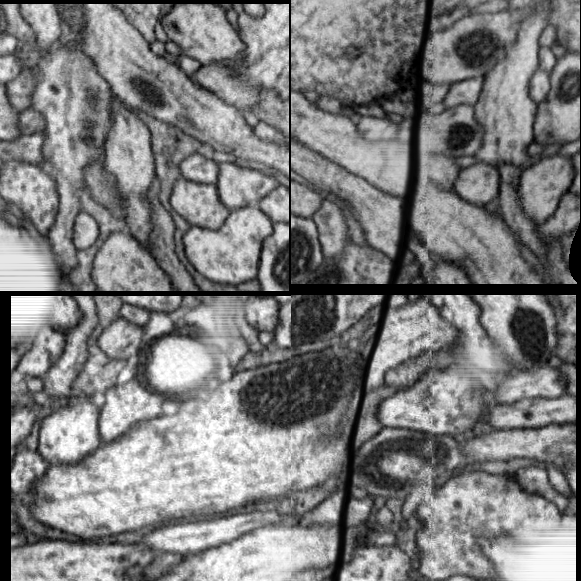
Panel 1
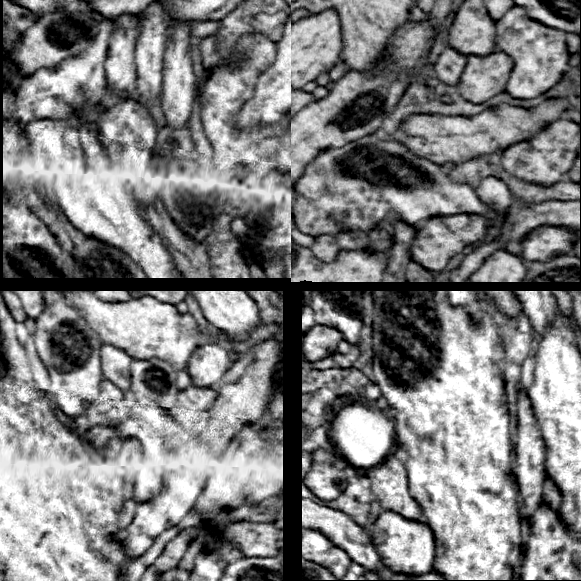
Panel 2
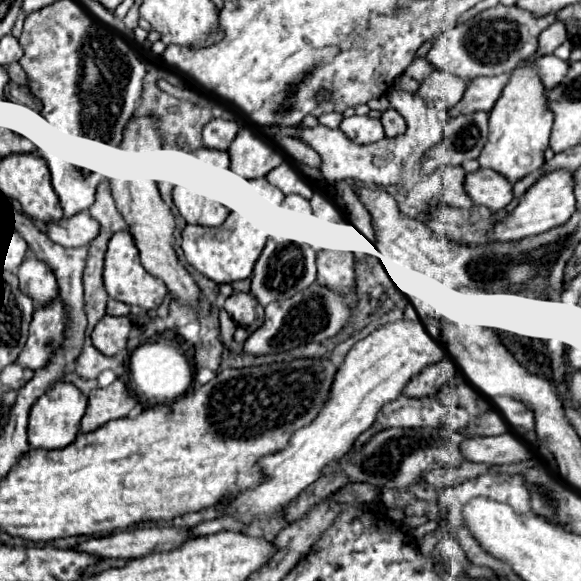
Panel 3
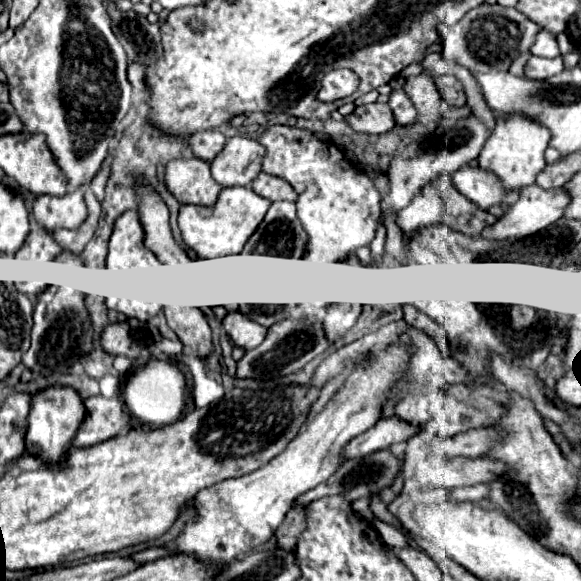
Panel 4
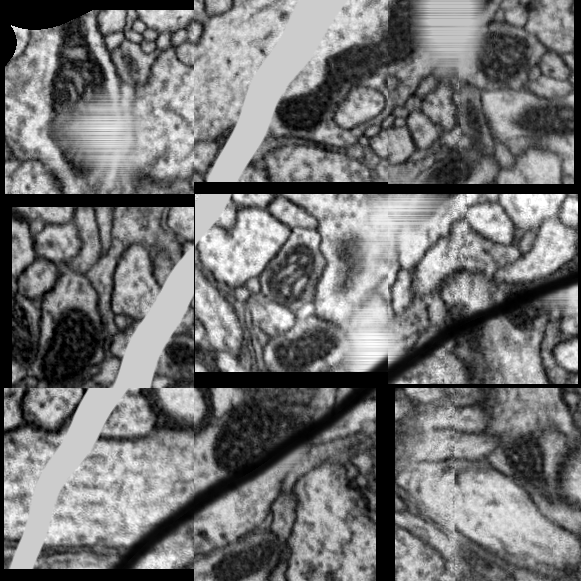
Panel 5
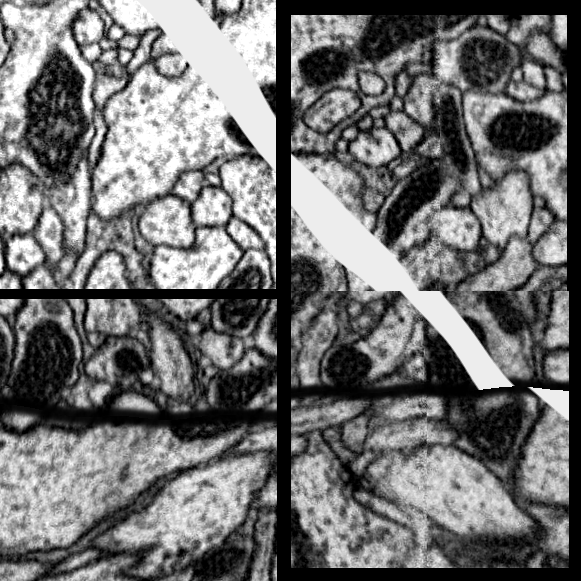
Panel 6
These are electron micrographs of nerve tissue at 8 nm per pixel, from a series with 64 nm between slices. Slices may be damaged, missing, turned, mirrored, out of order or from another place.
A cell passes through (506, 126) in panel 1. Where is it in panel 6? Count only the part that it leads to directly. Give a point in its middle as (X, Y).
(505, 211)

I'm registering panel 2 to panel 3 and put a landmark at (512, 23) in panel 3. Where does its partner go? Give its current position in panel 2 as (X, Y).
(55, 325)

